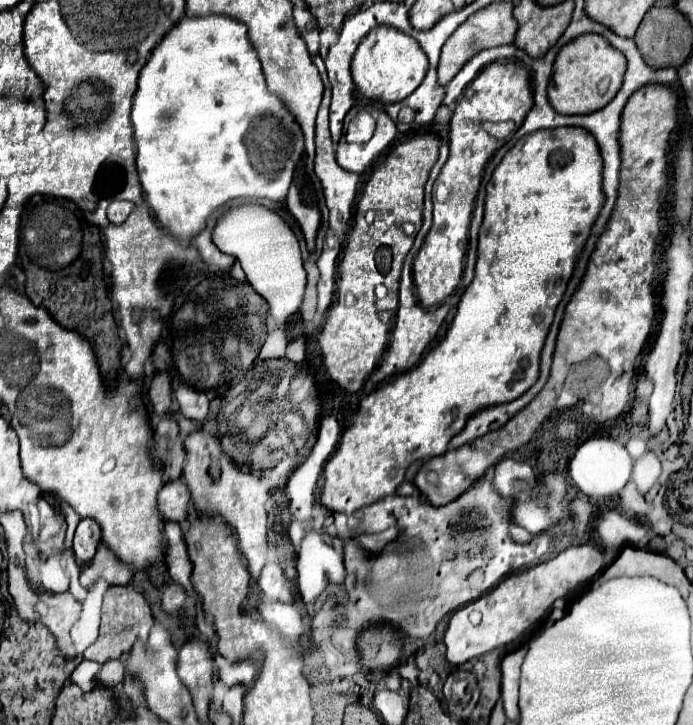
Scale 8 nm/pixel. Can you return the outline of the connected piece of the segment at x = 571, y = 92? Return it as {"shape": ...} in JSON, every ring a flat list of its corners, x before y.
{"shape":[[581,34,561,48,549,82,549,102,559,114,589,114,613,100,627,70,625,56,599,34]]}

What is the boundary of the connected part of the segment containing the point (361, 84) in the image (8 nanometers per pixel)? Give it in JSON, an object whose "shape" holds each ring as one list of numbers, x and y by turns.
{"shape":[[375,26,355,50,351,62,351,76,355,80,357,96,361,100,379,100,383,104,401,102,409,96,425,78,429,60,415,38,393,28,393,26]]}

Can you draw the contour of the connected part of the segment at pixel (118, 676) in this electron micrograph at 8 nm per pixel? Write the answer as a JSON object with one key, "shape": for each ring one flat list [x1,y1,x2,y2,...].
{"shape":[[115,660,101,666,99,674,95,676,95,684,109,684,111,688,115,688,117,684,123,682,123,678,125,678,125,660]]}

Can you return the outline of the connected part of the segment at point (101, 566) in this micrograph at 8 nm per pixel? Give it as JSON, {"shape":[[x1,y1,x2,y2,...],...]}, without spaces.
{"shape":[[97,546,95,558,87,564,87,568,81,572,81,584,89,588,97,580,105,582,131,582,133,570,125,568,125,564,119,564,119,560,107,550]]}

